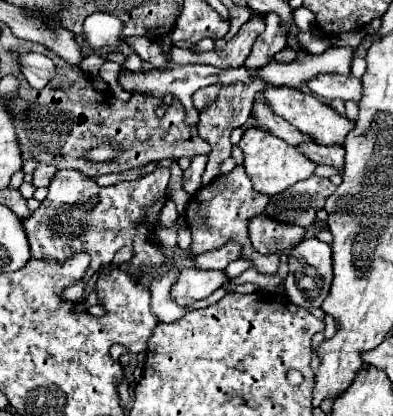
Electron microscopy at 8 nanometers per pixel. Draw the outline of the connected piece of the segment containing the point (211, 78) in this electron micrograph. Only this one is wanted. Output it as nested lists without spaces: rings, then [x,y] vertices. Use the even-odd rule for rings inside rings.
[[[185,64],[185,66],[175,66],[171,70],[157,70],[153,68],[151,72],[145,72],[145,74],[135,74],[135,72],[121,72],[119,74],[119,84],[125,88],[125,90],[135,90],[135,92],[141,92],[141,94],[151,94],[151,96],[157,96],[157,98],[163,98],[163,94],[171,92],[181,104],[183,104],[186,110],[185,122],[189,126],[197,126],[199,124],[199,112],[195,110],[193,102],[191,102],[191,96],[195,90],[199,88],[205,88],[209,84],[231,84],[233,80],[245,80],[245,68],[215,68],[215,66],[201,66],[201,64]]]

